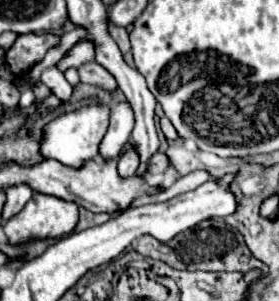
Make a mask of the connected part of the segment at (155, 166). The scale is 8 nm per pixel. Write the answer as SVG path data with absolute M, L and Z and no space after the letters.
M157 152L157 154L153 154L153 158L149 160L149 174L163 172L163 170L167 170L167 166L169 166L169 164L171 164L171 162L169 162L167 154L161 154L161 152Z

